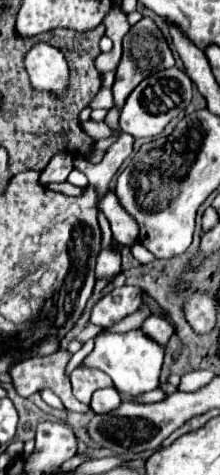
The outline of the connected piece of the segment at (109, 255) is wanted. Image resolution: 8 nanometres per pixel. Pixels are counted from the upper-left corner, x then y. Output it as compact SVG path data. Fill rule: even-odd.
M107 247L99 253L97 257L97 277L115 277L121 271L121 249L117 247Z

